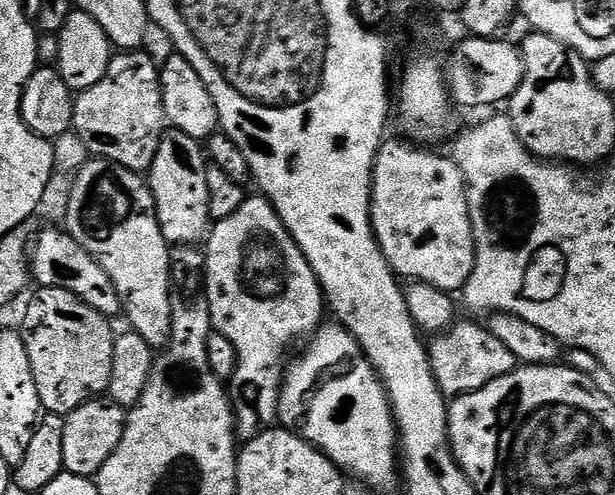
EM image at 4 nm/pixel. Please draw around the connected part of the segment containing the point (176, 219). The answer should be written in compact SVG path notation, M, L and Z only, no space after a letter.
M165 129L160 137L154 164L146 172L148 187L152 189L156 215L162 228L162 236L173 247L188 246L205 237L210 230L210 192L208 191L208 168L201 139L186 136L181 130Z

